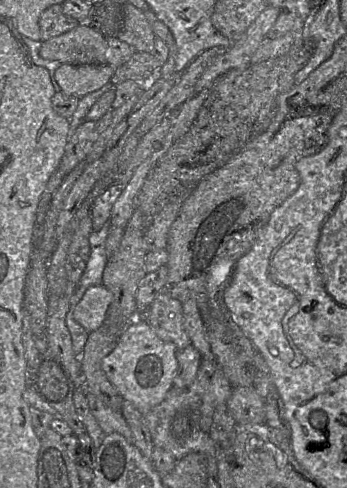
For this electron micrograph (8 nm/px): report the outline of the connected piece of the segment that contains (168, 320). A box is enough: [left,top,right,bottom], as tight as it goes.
[148,291,191,351]

